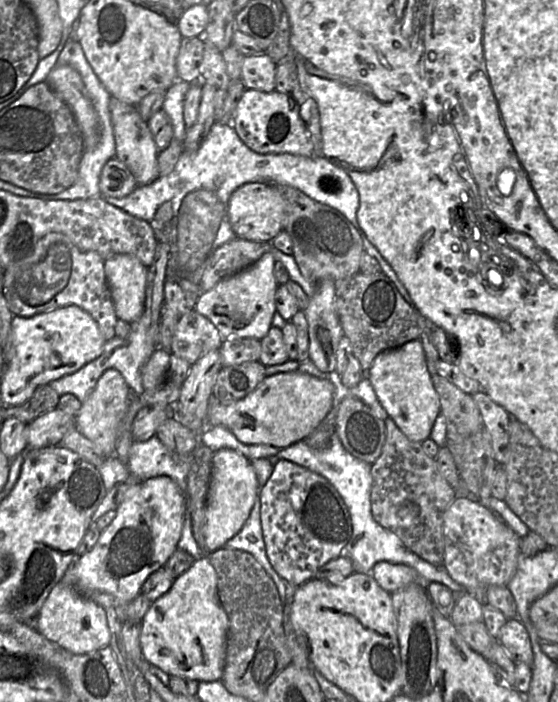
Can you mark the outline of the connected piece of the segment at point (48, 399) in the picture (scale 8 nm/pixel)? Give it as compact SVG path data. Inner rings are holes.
M50 385L39 387L25 404L16 407L5 407L4 419L15 418L25 424L55 410L59 404L60 395Z

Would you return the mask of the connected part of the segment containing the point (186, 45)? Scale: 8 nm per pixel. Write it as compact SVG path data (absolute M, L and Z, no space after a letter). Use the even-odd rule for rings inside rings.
M202 37L182 38L176 59L178 80L188 83L200 82L203 52L204 40Z

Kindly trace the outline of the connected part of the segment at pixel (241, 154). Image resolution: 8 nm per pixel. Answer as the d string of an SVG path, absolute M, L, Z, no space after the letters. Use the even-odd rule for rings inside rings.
M219 122L211 126L197 150L184 150L171 173L158 177L148 185L137 186L124 198L104 197L104 200L148 223L154 219L163 203L171 203L170 257L166 277L176 281L182 288L190 289L200 285L215 250L236 237L228 217L229 199L237 188L251 182L279 183L296 188L313 200L336 209L352 225L359 226L359 193L341 167L321 154L257 154L241 141L232 125Z

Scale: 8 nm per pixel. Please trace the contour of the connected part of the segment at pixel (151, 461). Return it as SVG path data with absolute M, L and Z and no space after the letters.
M157 436L144 442L134 442L129 450L128 469L133 478L145 481L168 476L180 484L185 495L191 463L192 453L185 456L175 454Z

